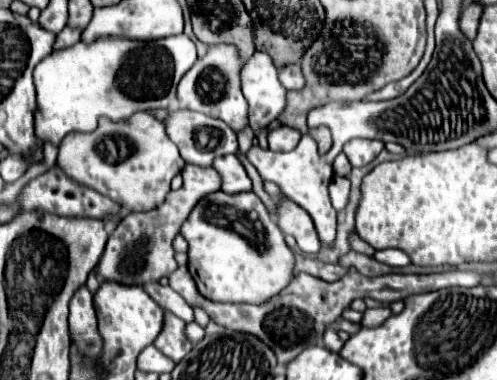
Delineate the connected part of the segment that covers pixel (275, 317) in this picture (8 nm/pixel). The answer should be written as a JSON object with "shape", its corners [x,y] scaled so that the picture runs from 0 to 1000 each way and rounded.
{"shape":[[[358,700],[354,716],[346,716],[346,726],[342,726],[342,753],[386,811],[398,805],[398,811],[414,816],[414,826],[423,832],[427,847],[435,847],[435,853],[443,853],[459,868],[511,879],[515,889],[523,889],[531,905],[539,905],[555,926],[559,958],[579,958],[612,916],[620,916],[628,905],[644,905],[656,858],[676,847],[684,837],[688,816],[700,811],[704,795],[716,789],[716,784],[744,779],[761,795],[789,800],[797,789],[813,789],[825,774],[869,768],[869,763],[889,763],[889,758],[909,758],[909,753],[946,758],[946,753],[958,753],[958,747],[966,747],[962,721],[922,716],[922,711],[885,716],[885,721],[777,721],[777,726],[740,732],[740,726],[720,721],[712,705],[704,705],[704,716],[680,742],[648,742],[636,726],[604,716],[604,721],[588,726],[584,747],[559,779],[547,779],[547,789],[535,789],[531,800],[507,805],[507,800],[439,800],[439,795],[414,789],[398,768],[394,742],[386,737],[374,700]]]}

